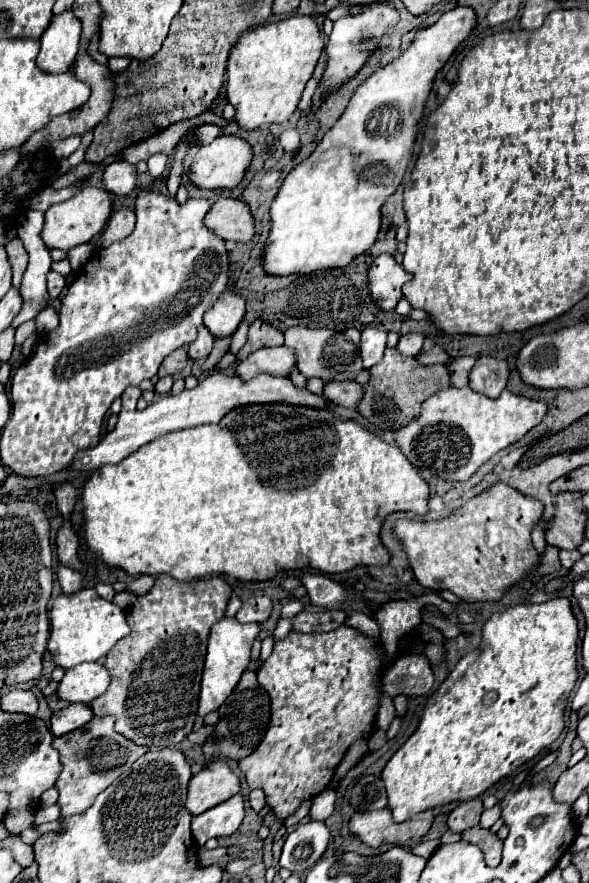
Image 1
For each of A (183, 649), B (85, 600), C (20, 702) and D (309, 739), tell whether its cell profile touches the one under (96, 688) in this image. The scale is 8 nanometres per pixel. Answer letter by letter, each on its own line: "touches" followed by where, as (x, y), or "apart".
A: touches (109, 682)
B: touches (83, 662)
C: apart
D: apart

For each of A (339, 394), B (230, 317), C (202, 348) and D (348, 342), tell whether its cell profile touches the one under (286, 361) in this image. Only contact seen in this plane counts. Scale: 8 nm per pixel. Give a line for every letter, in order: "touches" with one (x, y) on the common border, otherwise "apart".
A: apart
B: apart
C: apart
D: touches (293, 351)

